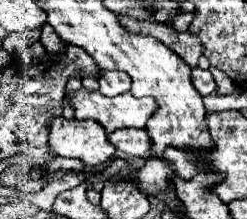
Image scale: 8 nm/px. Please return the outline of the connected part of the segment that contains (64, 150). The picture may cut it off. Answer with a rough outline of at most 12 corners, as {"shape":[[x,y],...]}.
{"shape":[[54,117],[48,145],[100,167],[116,149],[96,121]]}

